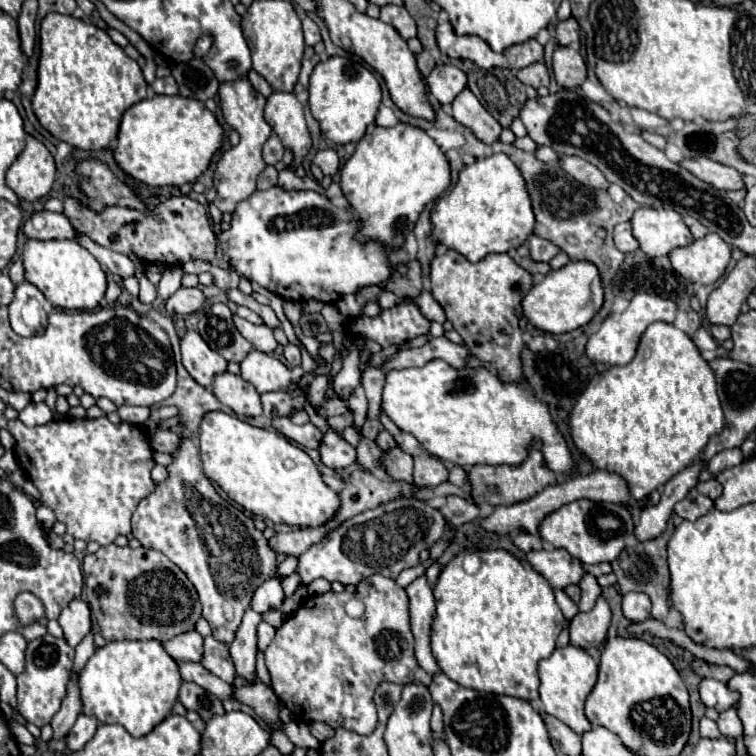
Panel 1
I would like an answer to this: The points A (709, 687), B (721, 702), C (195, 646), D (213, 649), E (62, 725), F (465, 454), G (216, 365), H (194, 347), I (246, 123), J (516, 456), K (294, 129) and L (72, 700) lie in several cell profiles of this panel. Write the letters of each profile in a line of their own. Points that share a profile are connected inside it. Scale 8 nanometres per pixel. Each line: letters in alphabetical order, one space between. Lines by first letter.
A B
C
D
E L
F J
G H
I
K

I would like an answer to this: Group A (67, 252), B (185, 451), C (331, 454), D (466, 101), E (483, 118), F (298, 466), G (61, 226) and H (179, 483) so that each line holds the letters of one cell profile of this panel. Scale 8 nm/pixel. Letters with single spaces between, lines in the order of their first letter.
A
B H
C
D E
F
G

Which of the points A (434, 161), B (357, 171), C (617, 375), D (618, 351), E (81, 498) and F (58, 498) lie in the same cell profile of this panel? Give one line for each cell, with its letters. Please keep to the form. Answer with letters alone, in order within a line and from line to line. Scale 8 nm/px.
A B
C
D
E F

